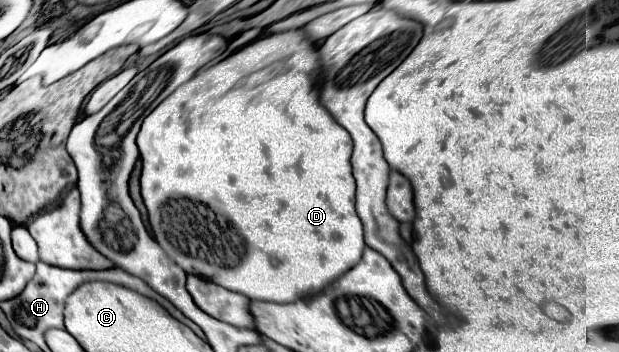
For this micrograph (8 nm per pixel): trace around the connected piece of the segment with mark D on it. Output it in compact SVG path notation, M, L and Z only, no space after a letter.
M289 29L289 31L279 31L271 33L265 37L259 37L257 41L251 41L249 45L241 47L239 51L231 53L223 61L205 67L197 71L185 85L175 89L167 99L163 99L143 121L141 131L137 135L137 145L143 161L143 171L141 171L141 195L149 213L149 223L153 229L153 235L157 243L163 249L169 249L173 253L173 241L167 239L167 233L161 229L161 207L169 199L191 199L191 201L201 201L213 209L213 213L221 213L221 217L229 217L233 225L237 225L237 231L247 241L247 257L241 261L237 267L229 269L213 269L213 273L205 273L205 279L229 289L237 291L249 299L259 299L259 301L275 301L275 303L289 303L299 299L299 295L305 293L319 293L323 291L329 283L333 283L337 277L347 273L357 261L361 259L361 253L365 249L365 239L363 239L363 225L359 221L359 215L355 211L355 181L351 175L351 149L353 141L349 141L349 133L333 121L331 113L319 103L319 87L317 87L317 71L319 71L319 53L315 43L307 37L303 29Z

